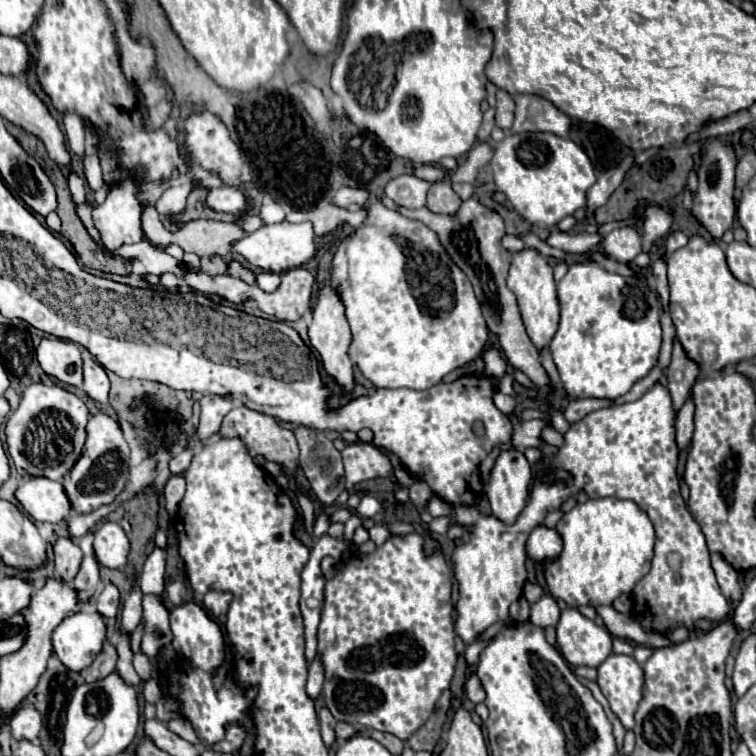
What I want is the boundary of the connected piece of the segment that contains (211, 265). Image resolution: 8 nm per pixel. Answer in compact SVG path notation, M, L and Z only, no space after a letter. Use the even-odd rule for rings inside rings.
M214 256L211 260L201 262L201 271L210 276L222 275L226 272L227 265L223 260L219 260L219 256Z

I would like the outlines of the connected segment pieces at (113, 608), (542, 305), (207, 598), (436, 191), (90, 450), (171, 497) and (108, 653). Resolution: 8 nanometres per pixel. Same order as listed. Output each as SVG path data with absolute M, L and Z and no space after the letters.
M105 584L97 596L97 612L103 618L115 618L119 610L119 590L113 584Z
M523 248L519 252L513 252L507 286L517 296L523 324L529 338L541 350L543 346L551 342L559 324L559 300L557 300L557 290L555 290L555 280L553 280L553 268L549 260L533 248Z
M207 592L203 596L203 608L223 626L225 624L225 614L227 614L227 608L229 608L229 602L231 602L231 594L227 592Z
M435 182L427 192L427 208L437 214L453 214L461 206L461 198L453 192L451 184Z
M97 412L89 418L83 454L79 462L75 462L75 466L71 468L71 474L67 474L67 478L63 480L63 488L67 492L71 508L75 512L93 512L101 504L113 502L115 496L125 488L127 478L129 478L129 446L125 442L125 436L115 420L111 420L103 412Z
M171 476L165 484L163 496L165 496L165 508L169 512L169 516L175 516L177 512L177 504L181 502L185 494L185 478L183 476Z
M105 642L101 652L97 654L95 662L87 668L87 682L107 678L107 674L111 674L115 670L115 662L117 662L117 650L109 642Z

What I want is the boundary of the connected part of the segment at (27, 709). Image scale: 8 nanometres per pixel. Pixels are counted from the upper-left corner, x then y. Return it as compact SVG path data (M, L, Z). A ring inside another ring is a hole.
M21 706L13 712L9 728L15 740L35 740L41 730L41 716L33 706Z

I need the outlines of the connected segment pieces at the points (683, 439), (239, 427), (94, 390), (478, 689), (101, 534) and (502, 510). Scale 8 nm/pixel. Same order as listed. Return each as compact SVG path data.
M690 397L685 402L685 408L679 410L677 422L675 422L675 442L677 442L679 450L683 450L691 442L691 436L693 436L693 412L695 412L695 404L693 404L693 398Z
M239 404L223 418L219 436L221 438L241 438L251 456L261 454L261 456L265 456L265 460L281 464L285 476L295 476L295 472L299 470L299 448L297 448L297 440L295 440L293 432L283 428L279 424L279 420L275 420L267 414L259 414L257 410L247 410L247 406Z
M81 348L83 354L83 390L87 396L99 404L107 404L109 394L109 378L101 364L89 354L87 348Z
M471 674L465 682L465 692L467 692L467 698L473 702L473 704L479 704L485 700L485 690L479 682L479 676L477 674Z
M103 522L101 528L97 532L93 532L93 536L95 536L95 540L93 540L95 560L105 568L125 568L127 554L129 554L129 540L127 540L123 528L117 522Z
M505 450L497 458L485 484L493 516L505 524L513 524L523 512L529 496L531 466L517 450Z

